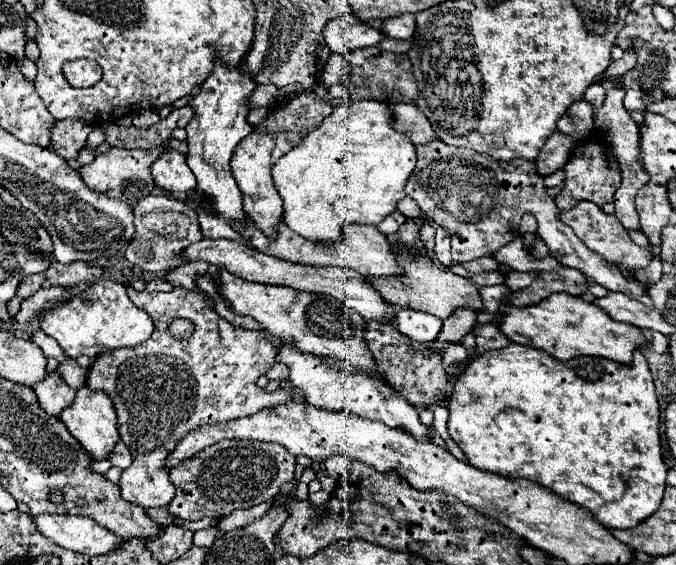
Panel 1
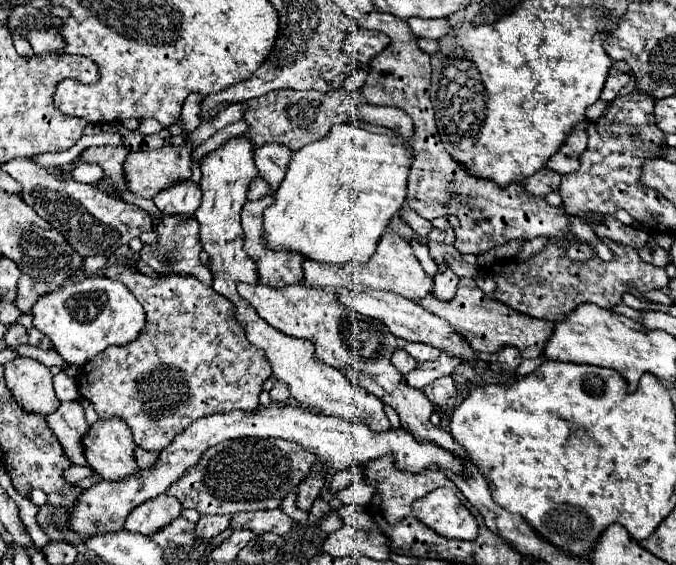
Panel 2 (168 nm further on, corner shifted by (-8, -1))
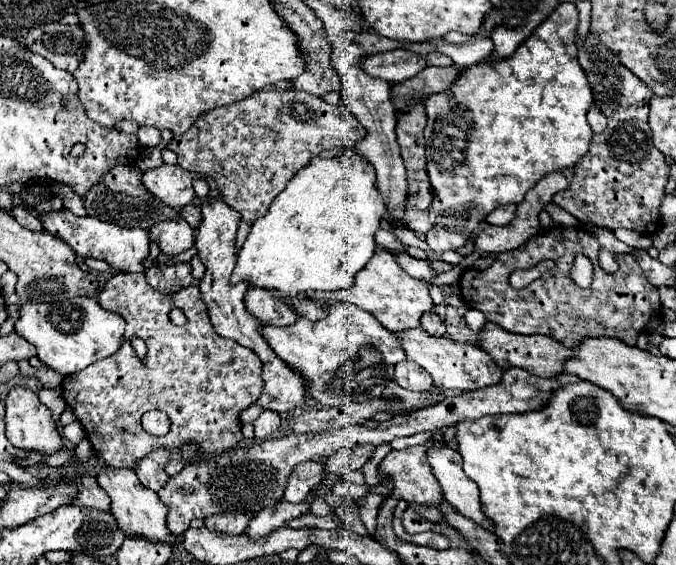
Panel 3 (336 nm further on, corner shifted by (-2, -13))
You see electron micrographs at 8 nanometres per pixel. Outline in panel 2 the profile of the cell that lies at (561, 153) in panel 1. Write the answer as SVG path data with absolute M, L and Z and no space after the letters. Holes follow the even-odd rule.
M541 167L533 177L525 179L525 187L529 193L533 195L547 195L551 191L557 191L561 183L561 173L549 169L549 167Z

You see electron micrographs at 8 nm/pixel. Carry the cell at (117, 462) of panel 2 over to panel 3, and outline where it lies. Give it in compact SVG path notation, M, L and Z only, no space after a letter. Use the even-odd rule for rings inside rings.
M103 469L97 477L99 485L107 491L107 495L111 497L111 513L117 519L119 531L123 531L123 535L127 537L141 537L147 541L155 541L155 543L175 543L175 535L169 531L167 527L167 507L161 503L159 495L147 487L141 485L141 481L137 479L133 469Z

